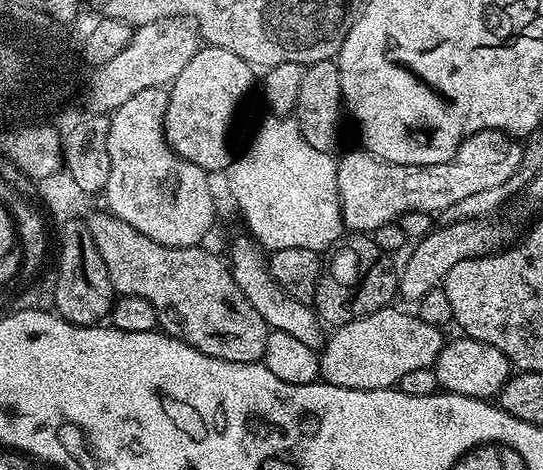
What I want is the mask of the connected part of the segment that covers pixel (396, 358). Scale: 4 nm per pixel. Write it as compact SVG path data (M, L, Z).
M386 307L376 309L351 323L338 325L320 350L321 376L326 385L344 389L391 389L407 371L430 368L445 346L442 330L423 323L412 312Z

